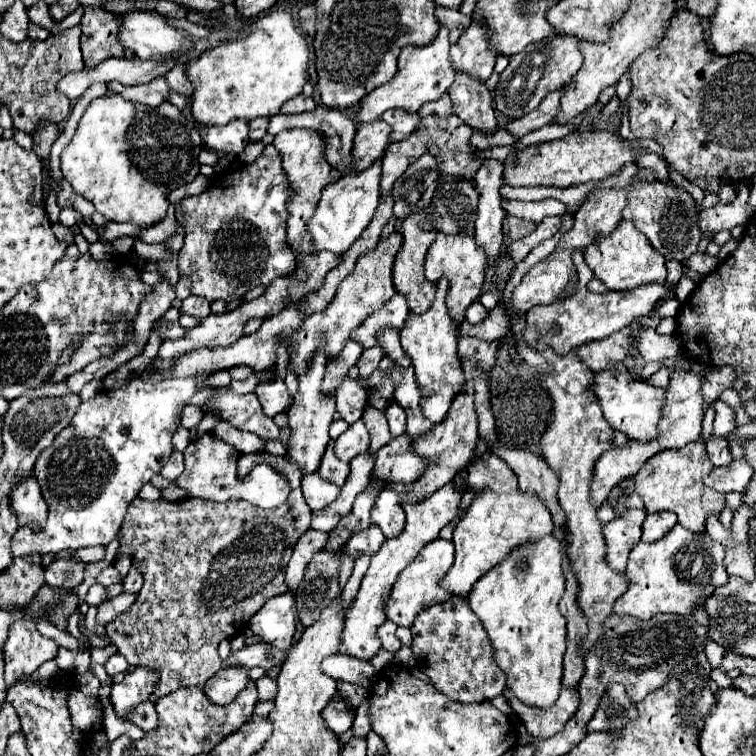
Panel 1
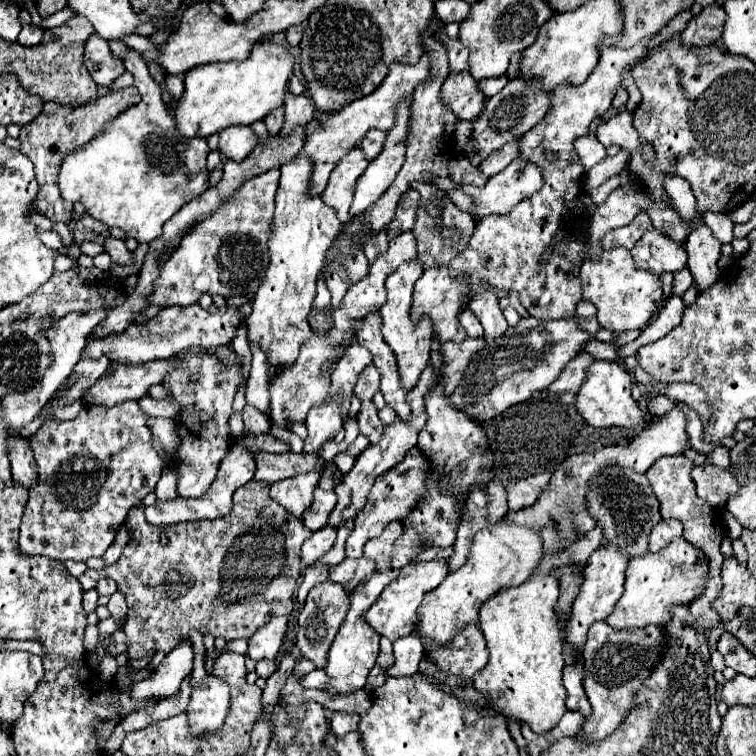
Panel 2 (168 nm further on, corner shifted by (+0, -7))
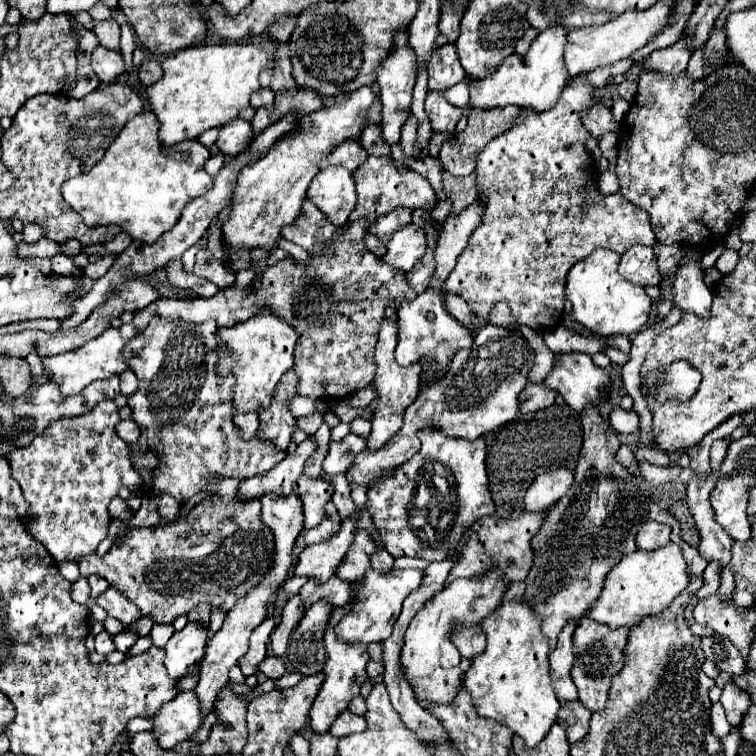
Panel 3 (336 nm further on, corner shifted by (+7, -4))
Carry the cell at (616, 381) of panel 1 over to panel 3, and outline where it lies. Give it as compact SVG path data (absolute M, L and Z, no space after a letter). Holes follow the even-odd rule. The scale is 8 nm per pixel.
M564 353L548 373L546 385L556 389L574 411L602 405L610 397L612 377L586 353Z

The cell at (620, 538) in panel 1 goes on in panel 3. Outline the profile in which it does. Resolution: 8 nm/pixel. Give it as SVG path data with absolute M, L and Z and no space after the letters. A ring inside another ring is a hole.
M570 619L566 623L562 633L558 635L556 649L550 653L550 677L552 677L552 685L554 685L558 701L572 701L578 697L576 687L570 677L570 669L572 669L572 661L574 661L572 635L574 635L578 621L580 619Z

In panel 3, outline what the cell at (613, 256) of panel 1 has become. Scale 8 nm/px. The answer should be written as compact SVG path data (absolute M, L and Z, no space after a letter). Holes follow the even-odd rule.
M596 249L586 259L578 261L566 277L566 299L574 305L572 317L580 325L602 337L628 337L640 331L648 323L648 315L652 311L652 301L646 295L644 287L626 281L618 273L618 259L620 255L612 249Z

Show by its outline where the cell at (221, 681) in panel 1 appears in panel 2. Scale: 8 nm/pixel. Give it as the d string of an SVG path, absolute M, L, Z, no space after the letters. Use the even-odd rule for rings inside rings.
M193 630L189 637L195 640L195 670L191 674L193 696L189 700L189 708L185 710L189 716L189 726L193 736L209 736L217 732L229 710L229 686L211 676L204 668L205 646L201 642L199 631Z

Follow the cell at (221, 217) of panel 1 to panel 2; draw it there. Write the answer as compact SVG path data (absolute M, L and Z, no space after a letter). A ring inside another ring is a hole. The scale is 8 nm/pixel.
M273 168L253 180L247 180L213 216L181 240L177 252L161 266L161 280L157 280L157 292L151 296L153 306L189 306L199 300L201 294L219 294L223 298L233 294L253 296L265 278L269 268L267 238L271 232L273 200L279 184L279 170Z

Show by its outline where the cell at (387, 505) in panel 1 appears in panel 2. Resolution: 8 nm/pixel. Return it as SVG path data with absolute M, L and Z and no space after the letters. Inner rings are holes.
M389 522L387 528L383 530L383 534L379 538L373 538L365 544L363 556L369 556L369 560L373 560L377 564L377 568L385 570L389 566L389 558L393 552L393 544L395 540L403 534L401 522Z

